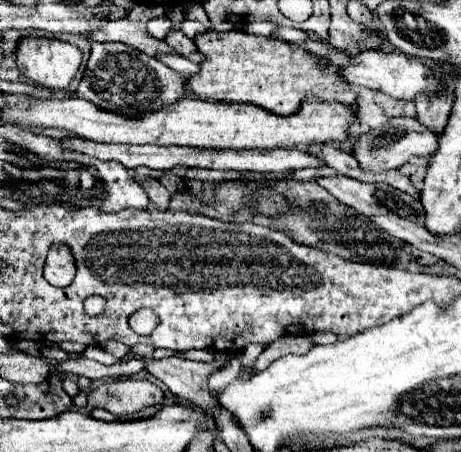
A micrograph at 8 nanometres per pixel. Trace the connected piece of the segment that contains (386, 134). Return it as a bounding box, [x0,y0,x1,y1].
[353,117,439,171]

